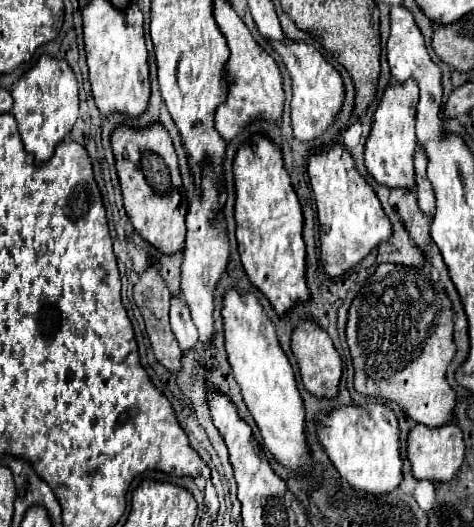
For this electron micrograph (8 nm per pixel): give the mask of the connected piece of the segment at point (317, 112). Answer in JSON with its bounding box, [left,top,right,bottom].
[271,39,345,143]

